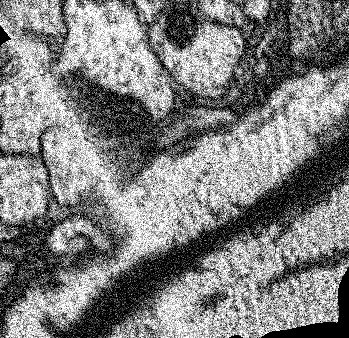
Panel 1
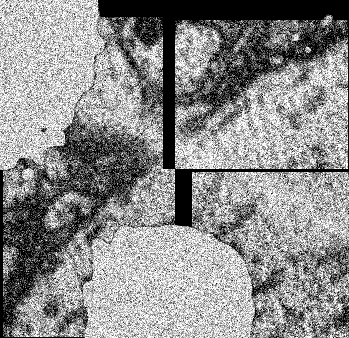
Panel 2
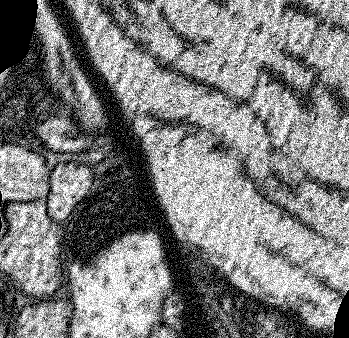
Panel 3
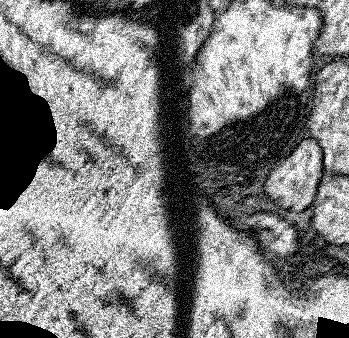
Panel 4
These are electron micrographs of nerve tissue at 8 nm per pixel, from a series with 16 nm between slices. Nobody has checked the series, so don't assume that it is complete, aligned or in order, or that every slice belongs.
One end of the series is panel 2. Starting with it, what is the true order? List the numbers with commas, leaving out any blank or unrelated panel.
2, 1, 4, 3

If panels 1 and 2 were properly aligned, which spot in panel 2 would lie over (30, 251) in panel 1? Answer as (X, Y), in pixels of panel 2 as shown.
(28, 234)

